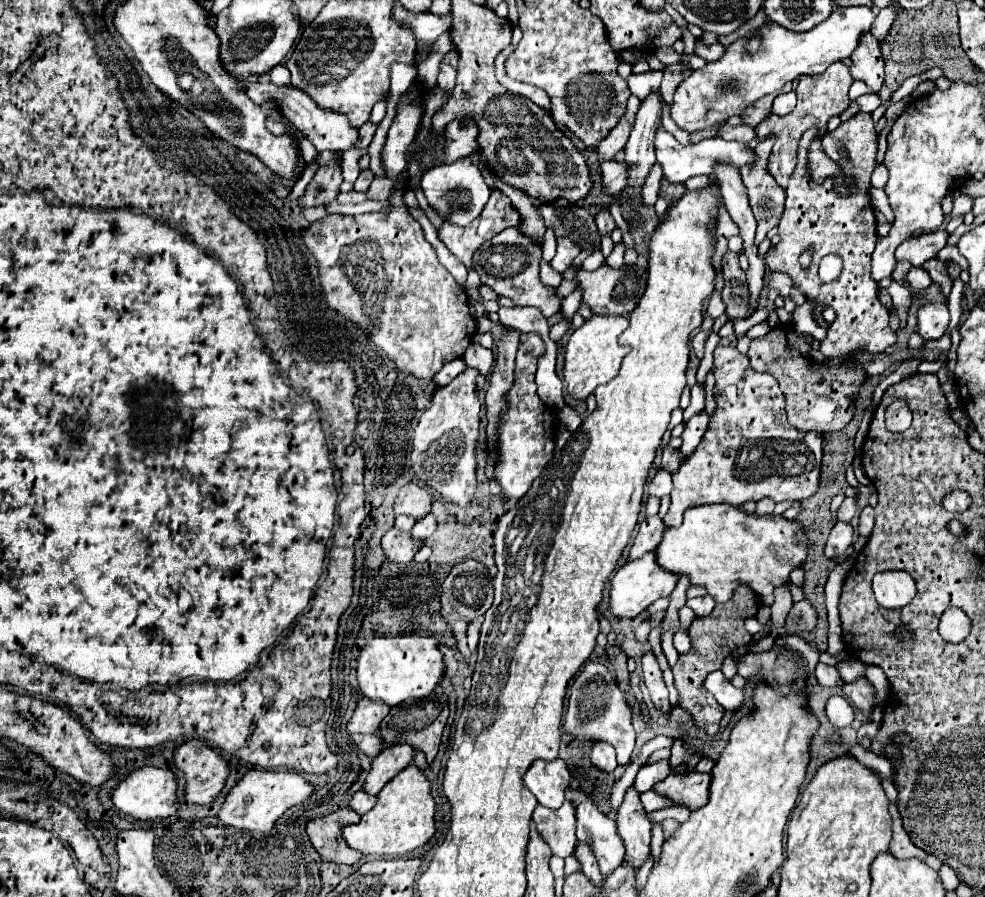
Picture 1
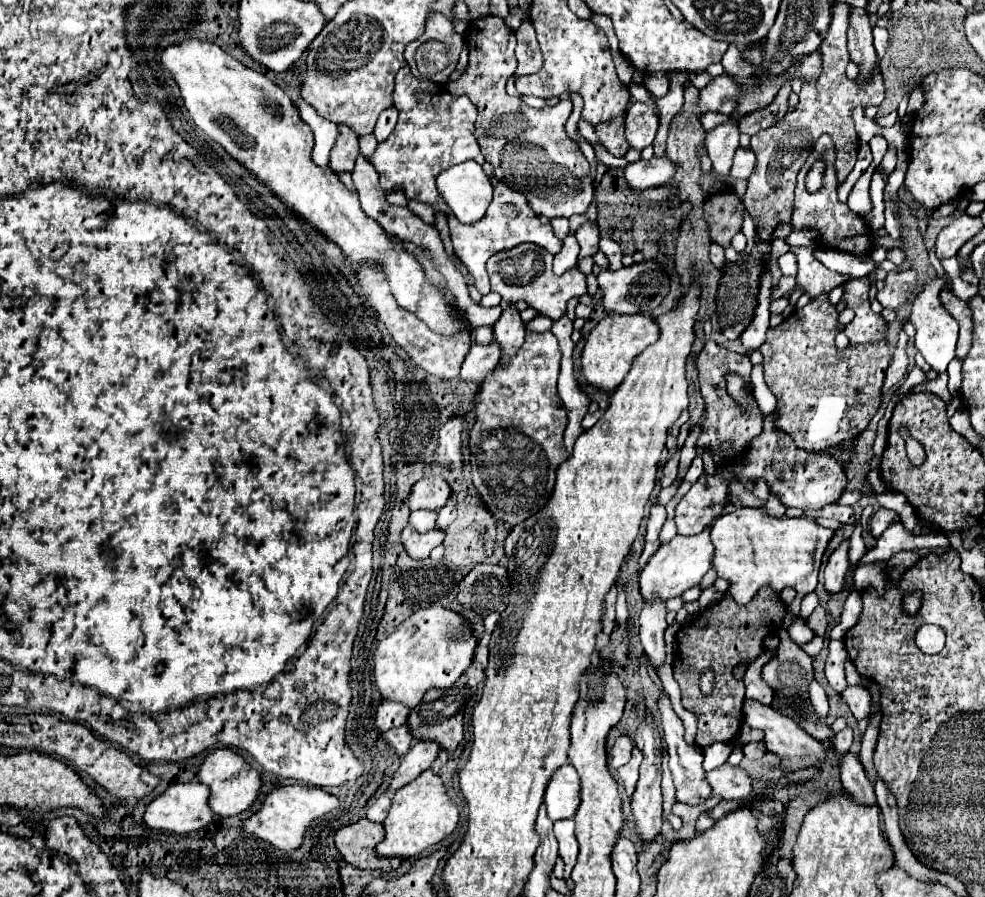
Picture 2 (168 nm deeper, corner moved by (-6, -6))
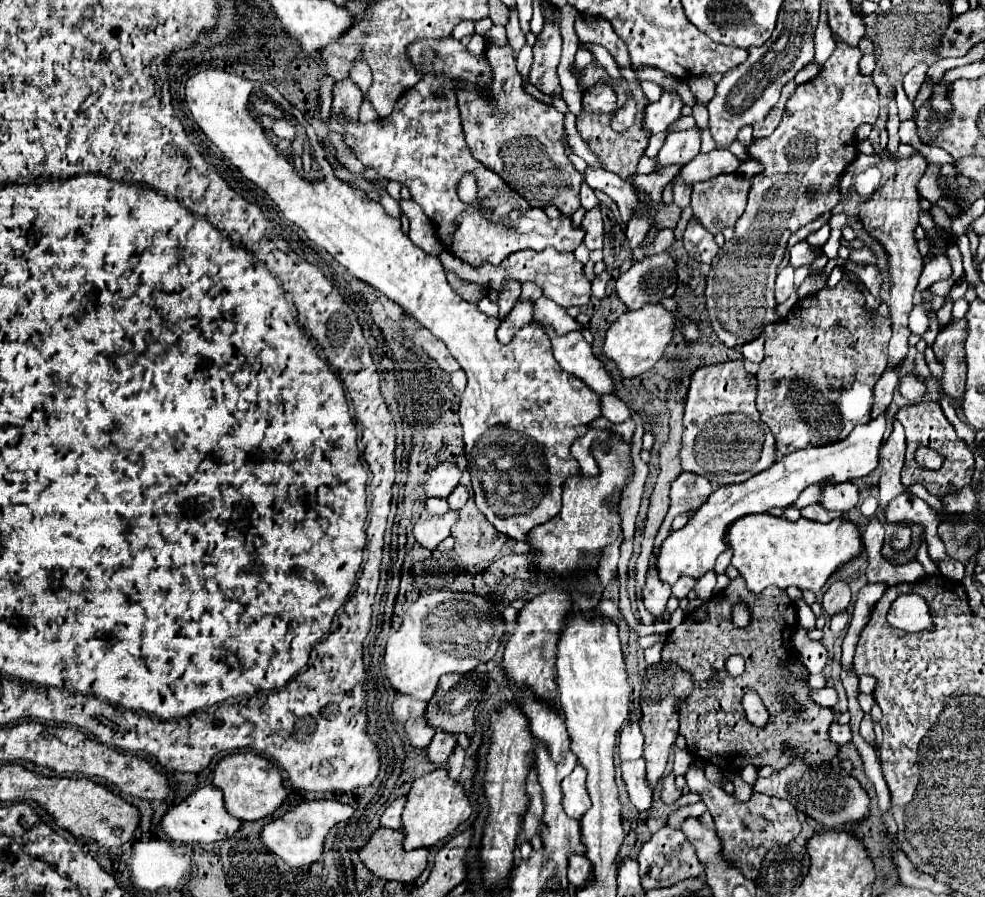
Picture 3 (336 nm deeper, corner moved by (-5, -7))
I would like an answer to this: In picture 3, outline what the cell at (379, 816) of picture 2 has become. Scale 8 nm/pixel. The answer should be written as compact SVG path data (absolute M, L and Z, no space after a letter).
M400 797L400 799L396 799L392 805L388 805L386 811L384 811L384 815L382 815L382 819L380 819L382 827L402 829L402 817L400 817L400 815L402 815L404 805L406 805L406 797Z

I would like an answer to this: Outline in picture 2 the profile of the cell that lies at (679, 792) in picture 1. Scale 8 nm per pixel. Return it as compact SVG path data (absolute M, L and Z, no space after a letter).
M729 764L707 772L705 780L711 786L711 796L719 796L721 800L743 800L753 788L753 780L741 768Z

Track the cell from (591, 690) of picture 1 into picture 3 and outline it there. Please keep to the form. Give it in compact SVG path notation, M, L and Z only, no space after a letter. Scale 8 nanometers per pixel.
M644 759L622 763L622 779L626 783L632 805L638 811L650 811L652 807L652 789L646 781L646 763Z

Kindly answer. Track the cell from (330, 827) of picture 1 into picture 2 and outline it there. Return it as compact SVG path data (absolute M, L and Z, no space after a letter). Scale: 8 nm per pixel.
M359 820L355 824L343 826L333 836L333 842L341 856L355 868L361 870L393 870L401 864L401 858L379 858L375 854L375 844L383 838L383 826L371 820Z

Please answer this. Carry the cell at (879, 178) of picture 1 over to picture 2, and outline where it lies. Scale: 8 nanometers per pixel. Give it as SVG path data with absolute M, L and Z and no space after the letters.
M889 146L887 154L885 154L883 162L881 162L881 166L883 166L883 172L885 172L885 176L891 176L891 172L895 170L895 160L897 160L897 154L895 154L895 148L893 148L893 146Z

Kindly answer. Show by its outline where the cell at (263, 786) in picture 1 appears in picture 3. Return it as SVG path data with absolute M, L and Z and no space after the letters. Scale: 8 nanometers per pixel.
M304 801L296 809L290 809L282 819L276 819L270 825L266 825L262 829L262 841L268 845L270 851L282 857L290 867L314 865L322 861L324 841L330 829L340 821L350 819L352 815L354 815L354 809L338 801Z

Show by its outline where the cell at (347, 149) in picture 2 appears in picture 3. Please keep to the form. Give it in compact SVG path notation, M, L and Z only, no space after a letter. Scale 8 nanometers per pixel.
M348 77L342 79L334 85L334 103L332 103L332 111L350 115L352 119L358 117L358 109L362 103L362 91L360 87Z

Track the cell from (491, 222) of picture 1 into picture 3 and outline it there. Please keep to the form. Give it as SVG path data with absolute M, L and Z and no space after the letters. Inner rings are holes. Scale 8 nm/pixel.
M424 75L416 87L412 87L410 91L406 91L406 95L402 95L402 99L398 99L392 113L380 119L380 125L378 121L370 121L362 125L358 121L350 121L342 113L332 113L330 129L342 135L344 143L352 149L352 153L360 159L364 167L370 167L382 177L406 185L412 193L412 201L416 201L426 213L426 217L432 221L444 249L470 265L480 265L482 261L490 261L492 265L498 265L510 253L516 253L522 249L544 251L546 247L554 247L556 251L574 251L584 241L586 231L582 227L574 227L570 217L560 215L558 219L550 219L542 207L532 207L524 197L520 197L512 187L508 187L500 175L496 175L482 163L474 165L474 157L464 141L462 121L460 121L458 105L456 105L454 79ZM464 173L474 173L478 183L478 197L470 205L462 203L456 193L456 187Z

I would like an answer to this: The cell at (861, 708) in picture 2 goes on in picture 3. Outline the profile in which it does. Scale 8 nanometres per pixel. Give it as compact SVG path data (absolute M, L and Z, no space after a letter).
M866 713L864 715L864 719L862 719L862 723L860 723L860 735L866 739L866 743L868 745L872 745L874 749L876 749L876 753L878 753L878 747L876 747L876 737L874 737L874 731L872 731L872 719L870 719L870 715Z

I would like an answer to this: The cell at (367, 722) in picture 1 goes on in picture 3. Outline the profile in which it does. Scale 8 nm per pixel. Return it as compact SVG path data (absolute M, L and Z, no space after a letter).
M398 695L398 699L394 701L394 719L398 723L406 723L406 719L410 717L422 717L426 713L426 705L428 701L420 701L414 699L410 695Z

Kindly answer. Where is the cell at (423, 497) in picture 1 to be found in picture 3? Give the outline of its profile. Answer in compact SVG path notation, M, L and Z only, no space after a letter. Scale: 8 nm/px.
M444 461L432 471L430 481L424 485L424 493L428 497L448 497L450 491L458 485L458 481L460 481L458 465L452 461Z

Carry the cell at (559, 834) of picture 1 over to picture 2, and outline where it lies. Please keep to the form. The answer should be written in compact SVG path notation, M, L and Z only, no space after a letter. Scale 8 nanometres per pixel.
M557 820L555 826L555 838L559 842L559 856L565 862L565 878L569 878L575 862L577 862L577 840L575 840L575 822L569 820Z

